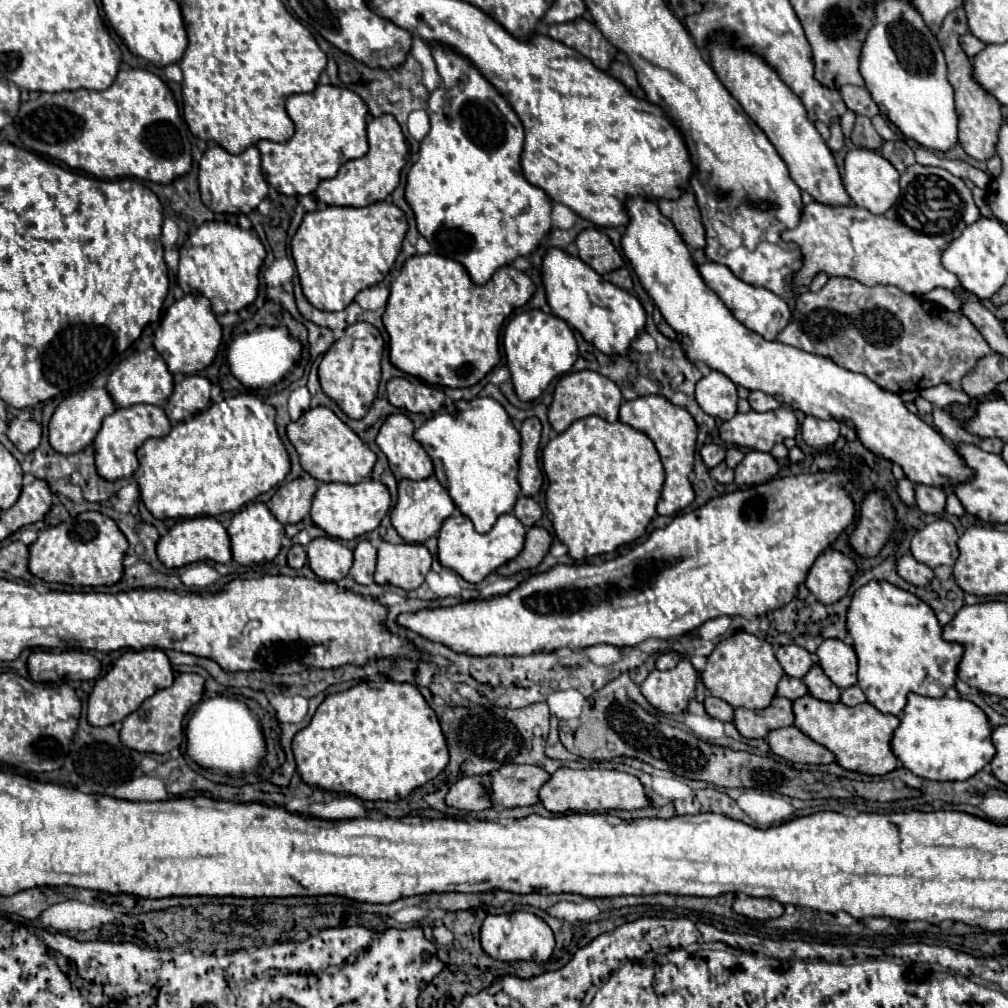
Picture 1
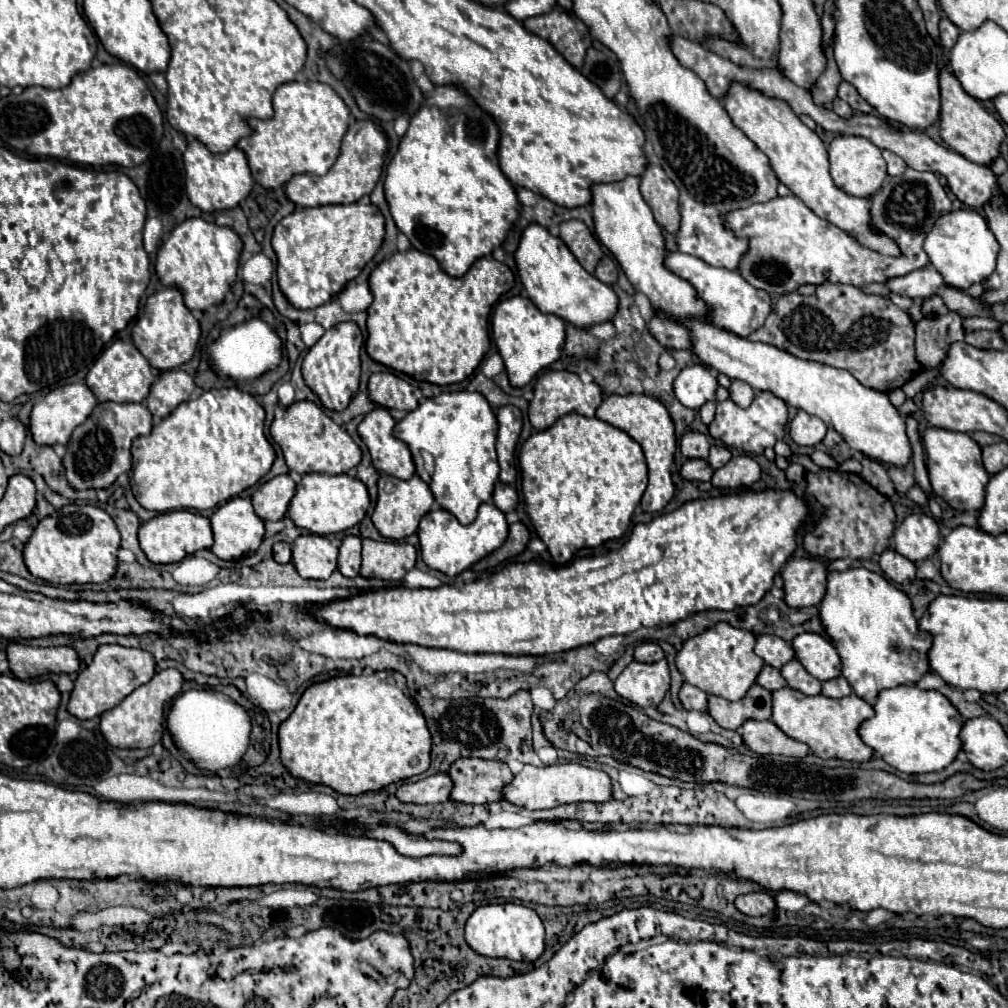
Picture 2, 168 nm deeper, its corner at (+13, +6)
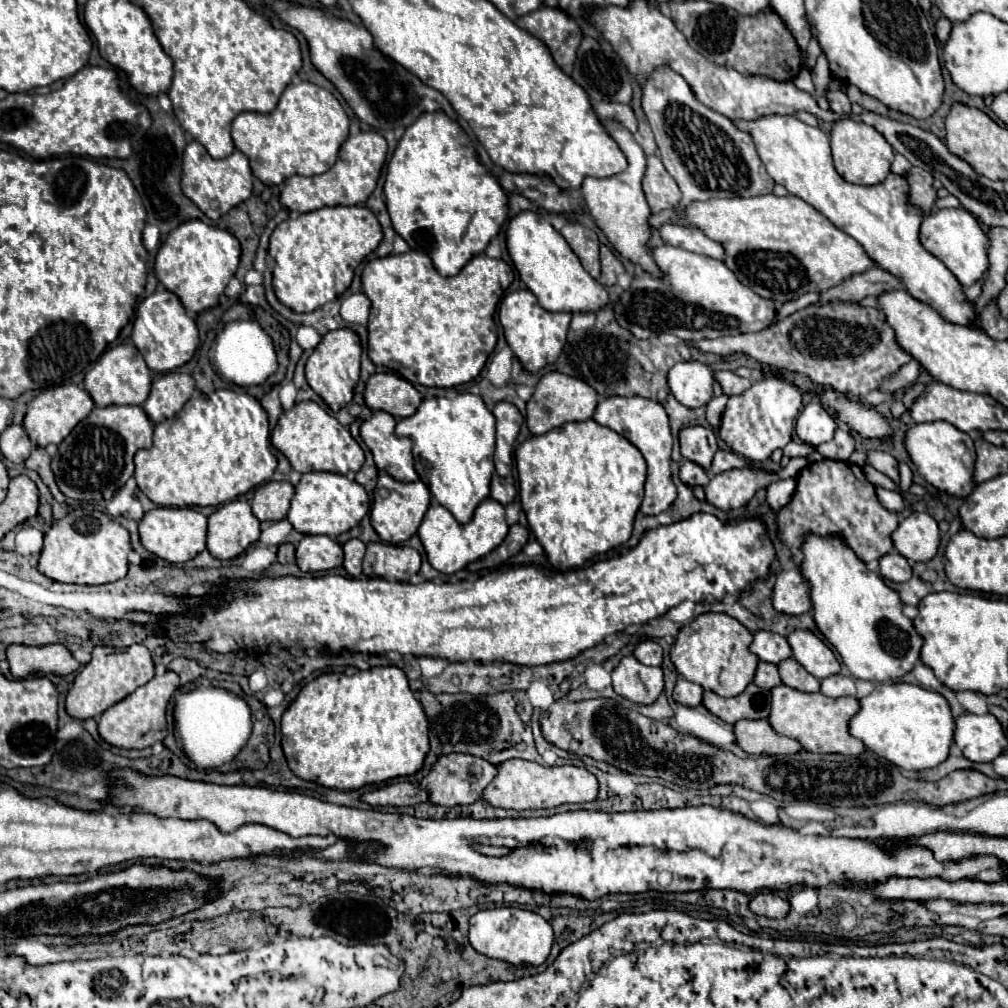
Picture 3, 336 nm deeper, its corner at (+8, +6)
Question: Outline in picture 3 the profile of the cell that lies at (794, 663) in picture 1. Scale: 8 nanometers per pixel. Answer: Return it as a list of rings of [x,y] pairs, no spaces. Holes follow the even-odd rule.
[[[757,630],[753,634],[753,642],[749,646],[749,650],[763,662],[771,662],[771,664],[779,664],[781,660],[791,658],[791,646],[789,642],[773,632],[767,630]]]

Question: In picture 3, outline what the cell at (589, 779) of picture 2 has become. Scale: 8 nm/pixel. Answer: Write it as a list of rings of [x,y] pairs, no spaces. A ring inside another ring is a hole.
[[[507,760],[497,764],[497,776],[483,790],[483,800],[497,808],[513,808],[513,810],[539,810],[539,808],[555,808],[561,804],[579,804],[593,802],[597,798],[597,778],[585,768],[577,766],[541,766],[529,760]]]

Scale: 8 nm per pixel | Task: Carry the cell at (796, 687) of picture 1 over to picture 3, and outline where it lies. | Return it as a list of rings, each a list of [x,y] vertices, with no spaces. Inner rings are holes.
[[[759,662],[753,682],[759,688],[763,688],[763,690],[771,690],[773,686],[779,686],[781,684],[781,678],[779,678],[777,666],[775,664],[769,664],[769,662]]]

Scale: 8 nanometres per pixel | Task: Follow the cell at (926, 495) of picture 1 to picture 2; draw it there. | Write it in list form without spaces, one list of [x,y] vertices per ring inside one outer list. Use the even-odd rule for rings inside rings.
[[[888,468],[888,474],[896,486],[896,490],[900,494],[906,494],[910,488],[916,486],[916,478],[914,478],[914,468]]]

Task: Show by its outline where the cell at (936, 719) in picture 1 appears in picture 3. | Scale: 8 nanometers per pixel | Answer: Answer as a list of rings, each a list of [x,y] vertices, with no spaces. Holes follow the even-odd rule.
[[[907,682],[877,684],[875,690],[859,698],[859,712],[849,720],[849,734],[859,738],[867,750],[893,762],[903,770],[925,770],[939,766],[949,756],[955,720],[949,704],[933,690]]]

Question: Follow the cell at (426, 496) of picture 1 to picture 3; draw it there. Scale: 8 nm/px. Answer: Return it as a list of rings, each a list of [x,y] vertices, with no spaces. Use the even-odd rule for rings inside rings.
[[[381,472],[377,486],[375,486],[375,492],[373,492],[371,526],[375,528],[375,532],[379,534],[379,538],[383,542],[389,542],[389,544],[405,542],[417,532],[417,528],[419,528],[419,524],[421,524],[421,520],[429,508],[429,502],[431,502],[429,488],[421,480],[405,484],[405,482],[397,482],[389,474]]]

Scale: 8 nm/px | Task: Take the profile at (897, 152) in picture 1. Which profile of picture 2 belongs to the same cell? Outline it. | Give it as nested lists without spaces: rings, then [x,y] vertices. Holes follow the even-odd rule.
[[[882,150],[882,156],[884,156],[884,160],[888,162],[888,174],[890,174],[890,176],[900,176],[900,174],[906,170],[906,162],[904,162],[900,156],[896,156],[894,152]]]

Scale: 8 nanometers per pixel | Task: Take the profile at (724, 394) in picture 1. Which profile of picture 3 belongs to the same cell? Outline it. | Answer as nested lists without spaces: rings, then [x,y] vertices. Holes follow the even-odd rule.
[[[697,360],[675,364],[667,374],[667,382],[673,396],[687,408],[701,408],[713,396],[713,372]]]

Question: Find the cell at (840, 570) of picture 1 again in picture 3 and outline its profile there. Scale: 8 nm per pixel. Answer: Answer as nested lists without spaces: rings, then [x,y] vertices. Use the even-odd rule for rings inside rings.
[[[797,568],[777,574],[777,582],[775,582],[771,600],[777,612],[789,614],[789,616],[801,616],[811,610],[809,586],[805,584]]]

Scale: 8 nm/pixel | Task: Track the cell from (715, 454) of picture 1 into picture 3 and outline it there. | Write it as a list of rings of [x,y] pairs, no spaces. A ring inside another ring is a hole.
[[[691,426],[683,428],[679,432],[679,444],[681,444],[681,454],[699,464],[703,470],[711,468],[711,460],[717,452],[717,438],[711,428],[703,426]]]

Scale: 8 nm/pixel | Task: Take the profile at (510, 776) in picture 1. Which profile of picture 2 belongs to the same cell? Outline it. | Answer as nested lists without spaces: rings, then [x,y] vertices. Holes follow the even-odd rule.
[[[460,758],[450,770],[454,790],[450,800],[466,804],[488,804],[504,798],[504,786],[514,780],[512,770],[500,760],[482,758]]]

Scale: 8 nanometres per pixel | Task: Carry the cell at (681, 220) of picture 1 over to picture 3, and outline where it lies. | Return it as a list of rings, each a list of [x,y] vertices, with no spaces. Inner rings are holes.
[[[657,154],[647,156],[647,172],[643,178],[643,190],[645,190],[647,202],[649,202],[649,208],[653,214],[657,214],[665,208],[673,208],[681,200],[677,182],[663,168],[663,162]]]

